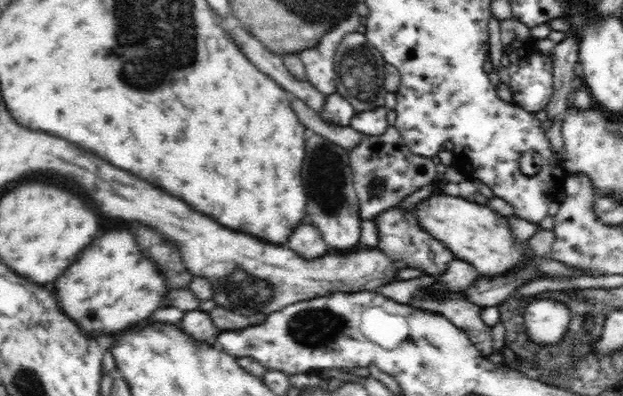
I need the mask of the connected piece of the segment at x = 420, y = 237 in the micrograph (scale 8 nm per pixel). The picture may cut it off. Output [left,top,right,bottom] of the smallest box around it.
[373,207,455,276]

